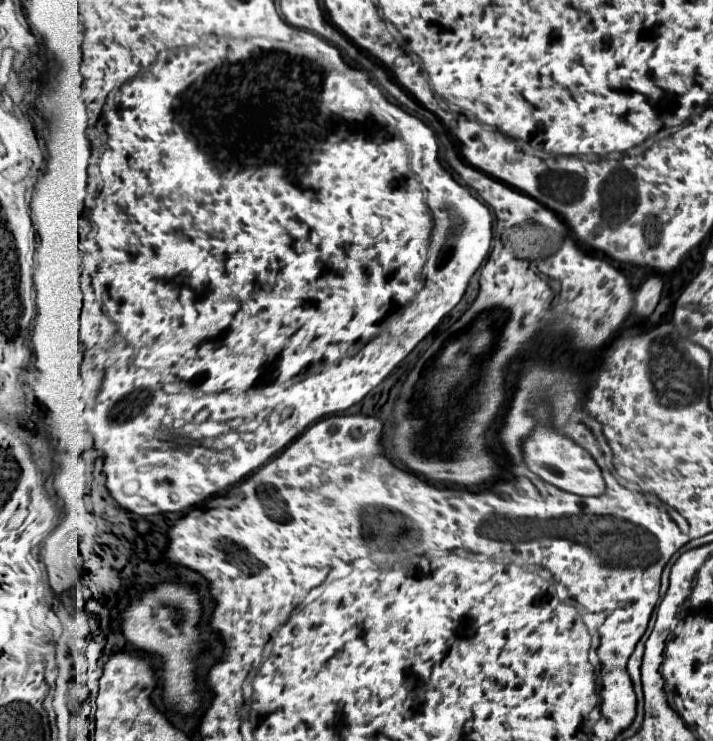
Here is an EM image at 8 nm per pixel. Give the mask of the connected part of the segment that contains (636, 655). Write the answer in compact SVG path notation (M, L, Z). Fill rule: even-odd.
M644 634L644 638L636 644L636 650L632 652L630 660L628 660L628 674L634 682L634 686L640 686L640 664L642 664L642 654L644 654L644 642L646 642L648 634Z

